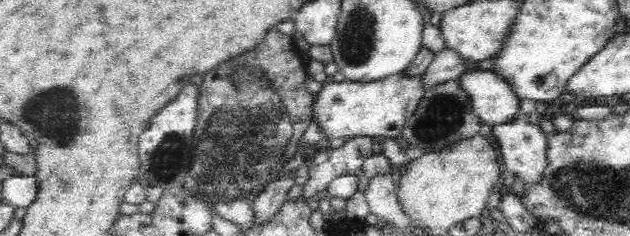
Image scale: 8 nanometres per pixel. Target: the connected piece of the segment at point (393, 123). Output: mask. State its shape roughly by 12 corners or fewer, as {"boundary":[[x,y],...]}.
{"boundary":[[423,74],[337,77],[316,96],[326,137],[397,137]]}

